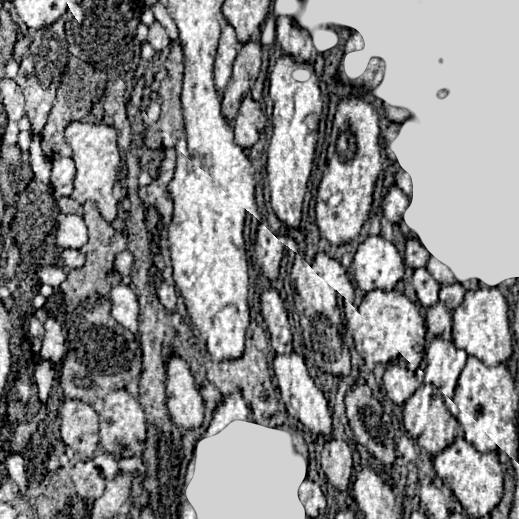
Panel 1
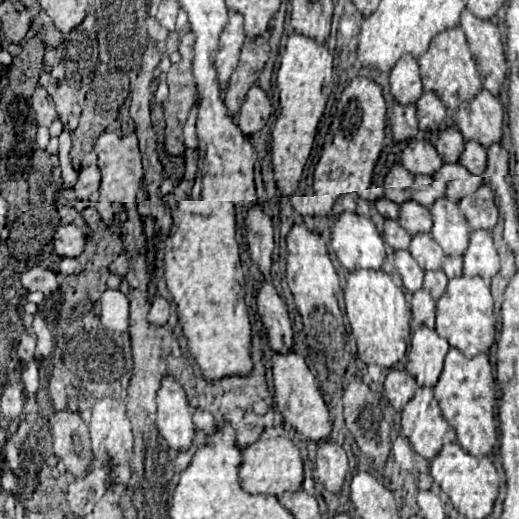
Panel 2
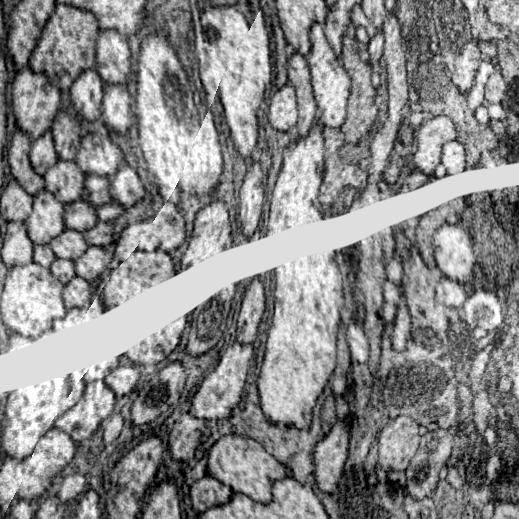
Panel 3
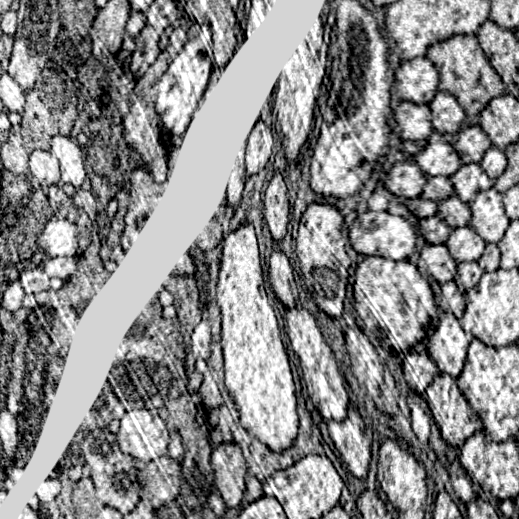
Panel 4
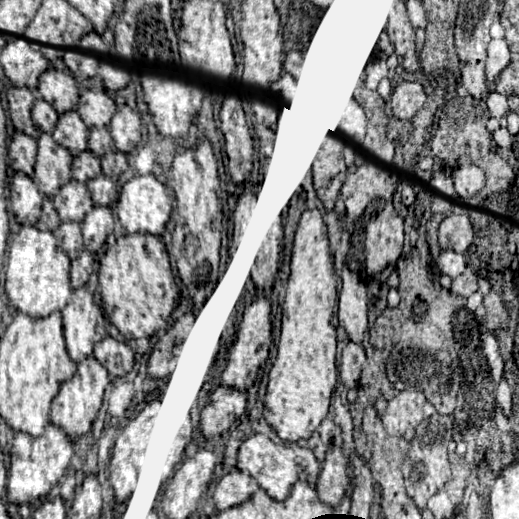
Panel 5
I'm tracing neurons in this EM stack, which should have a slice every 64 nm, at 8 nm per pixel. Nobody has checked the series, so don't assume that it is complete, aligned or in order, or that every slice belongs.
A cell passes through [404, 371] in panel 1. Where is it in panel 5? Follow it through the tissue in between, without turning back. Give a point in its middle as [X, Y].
[117, 356]

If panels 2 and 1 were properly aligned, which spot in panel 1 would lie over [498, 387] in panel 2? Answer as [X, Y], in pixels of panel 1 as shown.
[515, 394]

